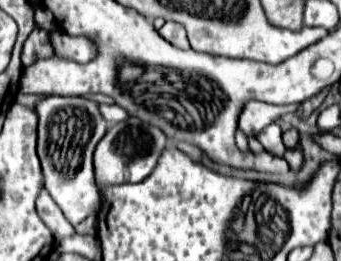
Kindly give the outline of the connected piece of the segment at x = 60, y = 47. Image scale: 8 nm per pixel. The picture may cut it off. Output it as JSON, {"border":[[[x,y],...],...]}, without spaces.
{"border":[[[54,29],[50,35],[52,35],[52,45],[56,53],[62,57],[87,63],[98,55],[98,47],[90,37],[72,37],[60,29]]]}

